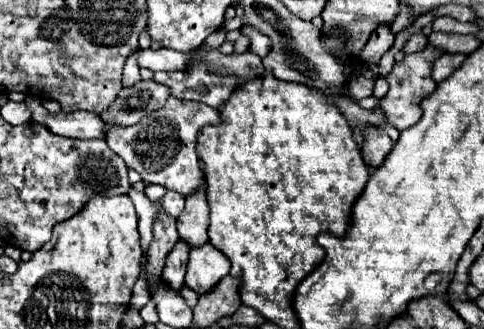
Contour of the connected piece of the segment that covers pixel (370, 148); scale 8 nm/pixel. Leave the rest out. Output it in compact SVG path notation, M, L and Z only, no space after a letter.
M371 126L365 134L361 154L369 166L377 168L385 160L385 156L391 152L391 148L393 148L393 140L381 128Z

